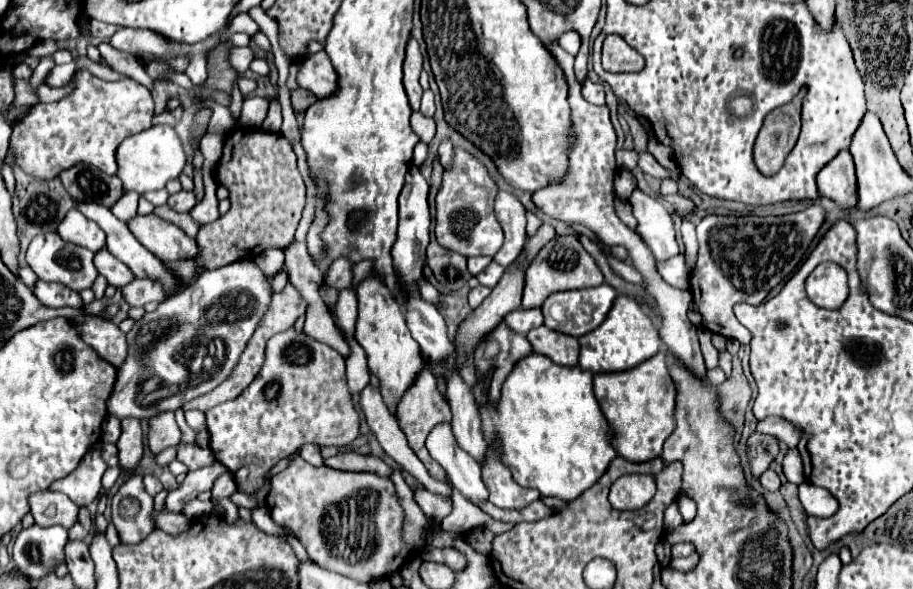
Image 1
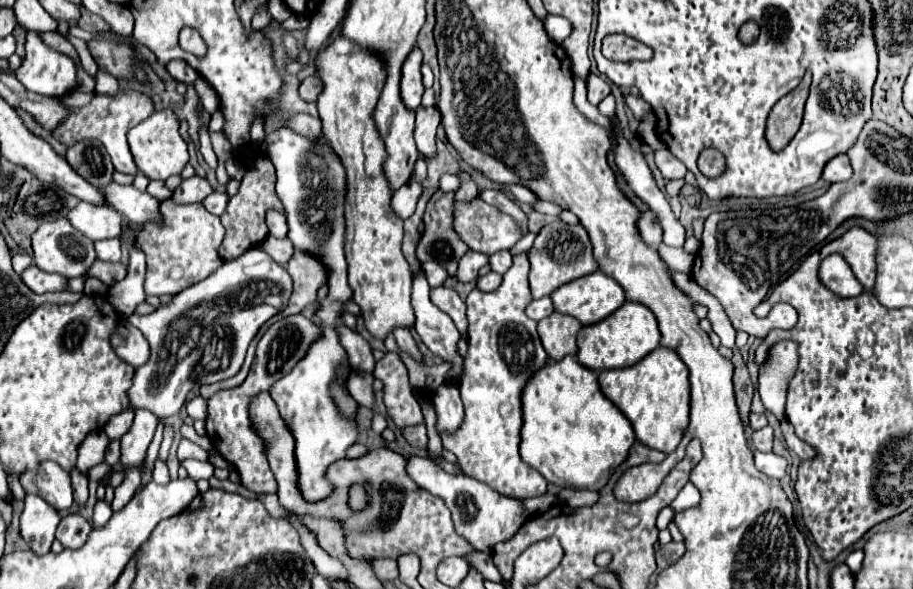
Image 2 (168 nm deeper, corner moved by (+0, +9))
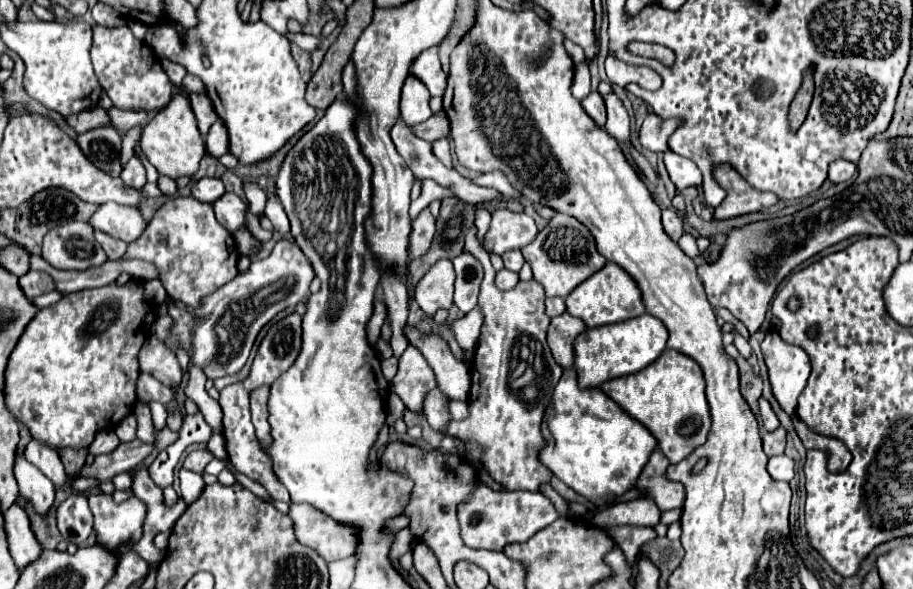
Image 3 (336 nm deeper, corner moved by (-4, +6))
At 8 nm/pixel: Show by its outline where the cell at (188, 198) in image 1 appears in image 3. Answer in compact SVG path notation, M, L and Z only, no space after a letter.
M202 178L194 184L192 196L200 202L214 202L224 194L224 184L220 178Z

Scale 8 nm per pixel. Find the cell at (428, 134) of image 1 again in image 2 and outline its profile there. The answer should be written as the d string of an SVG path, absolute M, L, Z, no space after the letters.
M418 107L416 109L416 129L414 139L418 151L430 159L436 155L436 127L440 123L440 111L436 107Z

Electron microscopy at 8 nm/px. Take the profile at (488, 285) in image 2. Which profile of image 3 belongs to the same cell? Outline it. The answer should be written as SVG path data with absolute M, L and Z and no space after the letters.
M500 270L498 274L496 274L496 286L500 288L500 290L510 290L510 288L514 288L518 284L518 274L516 272L510 272L510 270Z

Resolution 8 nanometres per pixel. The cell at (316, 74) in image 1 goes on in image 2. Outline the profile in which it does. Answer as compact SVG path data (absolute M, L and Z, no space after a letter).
M342 37L318 51L314 69L324 85L316 101L322 131L346 169L344 253L348 261L348 285L352 287L352 299L362 311L366 331L374 339L384 341L398 327L414 327L414 309L410 305L412 273L400 251L402 221L390 209L392 191L382 171L386 149L372 121L386 73L376 55L362 51L362 47Z

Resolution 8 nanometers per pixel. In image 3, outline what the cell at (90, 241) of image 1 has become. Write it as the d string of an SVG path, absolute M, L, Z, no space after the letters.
M114 202L102 204L90 218L92 228L102 230L124 242L134 242L146 230L146 220L138 206L118 206Z

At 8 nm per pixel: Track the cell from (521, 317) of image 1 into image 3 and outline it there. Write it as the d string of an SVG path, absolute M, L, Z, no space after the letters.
M546 298L546 314L550 318L554 316L560 316L566 312L566 304L564 304L564 298Z

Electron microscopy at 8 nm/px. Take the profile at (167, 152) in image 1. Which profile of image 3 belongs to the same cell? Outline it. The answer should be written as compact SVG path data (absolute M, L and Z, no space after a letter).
M166 58L160 60L162 62L162 68L164 72L170 76L172 84L178 86L178 92L172 96L170 104L160 110L142 130L142 138L140 138L140 146L142 146L142 152L146 154L146 158L152 162L152 166L164 174L164 176L170 176L170 178L180 178L180 176L194 176L198 166L200 166L200 160L204 158L206 154L206 144L204 144L204 138L198 130L198 122L196 122L196 116L192 112L192 106L184 94L184 88L182 88L182 80L186 76L186 68L180 66L180 64L174 64Z

